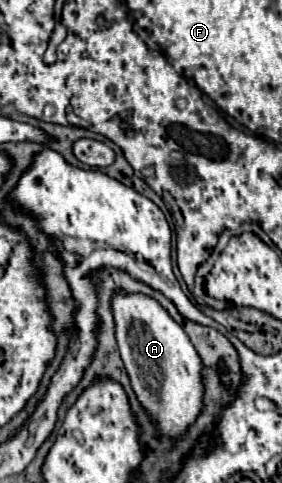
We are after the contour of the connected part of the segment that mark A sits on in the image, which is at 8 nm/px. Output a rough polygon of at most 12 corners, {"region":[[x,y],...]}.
{"region":[[116,289],[116,343],[160,435],[202,411],[202,361],[170,313]]}

